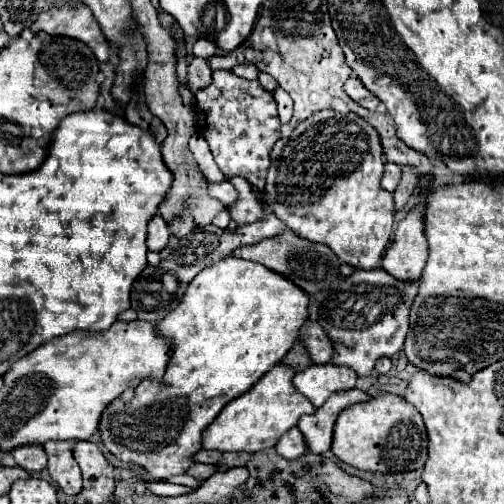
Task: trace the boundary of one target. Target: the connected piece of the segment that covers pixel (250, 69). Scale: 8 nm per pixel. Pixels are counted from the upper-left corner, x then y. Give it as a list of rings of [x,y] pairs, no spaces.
[[[240,64],[240,66],[236,66],[234,70],[232,70],[236,76],[242,76],[242,78],[246,78],[246,80],[258,80],[258,68],[256,66],[252,66],[252,64]]]

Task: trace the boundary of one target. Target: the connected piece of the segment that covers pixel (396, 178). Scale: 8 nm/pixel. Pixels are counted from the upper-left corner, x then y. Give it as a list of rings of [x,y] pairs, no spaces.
[[[386,162],[384,164],[384,176],[382,176],[382,188],[388,190],[388,192],[394,192],[394,188],[398,186],[400,182],[400,176],[402,176],[402,168],[392,164],[392,162]]]

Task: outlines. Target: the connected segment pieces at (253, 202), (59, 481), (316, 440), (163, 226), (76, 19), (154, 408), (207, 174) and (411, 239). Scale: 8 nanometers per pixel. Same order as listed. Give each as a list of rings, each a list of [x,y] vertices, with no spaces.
[[[232,178],[230,184],[238,190],[238,200],[228,206],[230,218],[232,218],[238,226],[256,222],[256,220],[264,214],[264,208],[260,206],[260,202],[256,200],[256,196],[252,194],[250,184],[248,184],[244,178]]]
[[[52,440],[52,442],[44,444],[46,456],[48,456],[48,474],[56,482],[56,486],[68,496],[74,496],[82,490],[82,474],[72,456],[74,444],[76,444],[76,440],[74,442]]]
[[[358,388],[346,390],[346,392],[336,392],[314,414],[300,416],[296,426],[304,434],[304,440],[308,442],[308,450],[312,454],[328,452],[330,442],[332,442],[334,422],[336,422],[340,410],[344,410],[346,406],[358,404],[358,402],[366,402],[366,400],[370,400],[370,396]]]
[[[154,214],[154,218],[148,222],[148,250],[150,252],[160,252],[166,244],[168,244],[170,232],[168,232],[168,224],[160,214]]]
[[[80,4],[76,8],[72,6],[50,6],[46,12],[42,12],[36,22],[30,28],[34,34],[36,32],[46,32],[46,34],[60,34],[68,38],[76,38],[84,42],[100,62],[106,62],[110,58],[112,46],[106,42],[104,34],[100,32],[98,24],[94,22],[92,12],[88,6]]]
[[[226,256],[220,262],[204,268],[184,292],[180,306],[160,320],[154,332],[166,338],[172,346],[168,368],[162,380],[146,378],[136,386],[134,398],[124,402],[122,398],[112,400],[104,408],[100,418],[100,438],[104,446],[124,464],[136,464],[144,468],[154,480],[164,480],[172,474],[184,474],[192,464],[192,454],[202,450],[204,428],[220,414],[220,410],[256,380],[260,380],[272,366],[276,366],[298,338],[298,330],[308,318],[308,294],[298,286],[272,274],[266,266],[256,262]]]
[[[194,134],[190,140],[188,140],[190,144],[190,152],[192,152],[192,156],[194,156],[194,162],[196,162],[196,166],[198,166],[198,172],[211,183],[220,183],[225,181],[225,178],[218,166],[216,166],[216,162],[214,162],[214,158],[212,158],[212,152],[210,152],[210,148],[208,148],[208,142],[202,138],[202,136],[198,136],[198,134]]]
[[[424,206],[412,208],[398,224],[394,240],[382,258],[382,270],[402,282],[420,278],[428,258],[428,242],[424,236]]]

